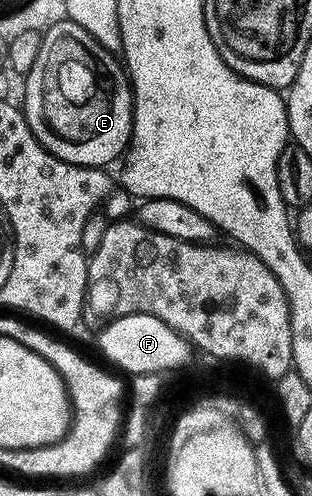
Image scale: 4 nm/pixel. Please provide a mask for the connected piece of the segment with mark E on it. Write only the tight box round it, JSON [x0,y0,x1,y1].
[22,18,134,168]

